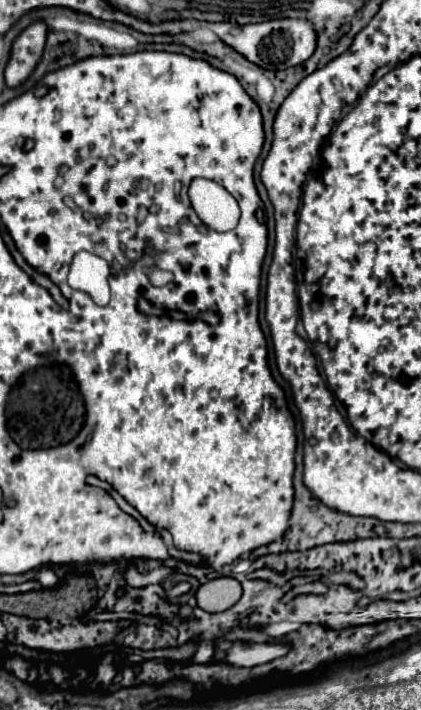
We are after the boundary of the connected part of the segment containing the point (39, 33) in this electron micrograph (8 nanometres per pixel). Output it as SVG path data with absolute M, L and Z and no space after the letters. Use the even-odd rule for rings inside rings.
M36 21L12 41L8 61L8 87L20 85L32 73L32 69L42 57L47 31L44 22Z

